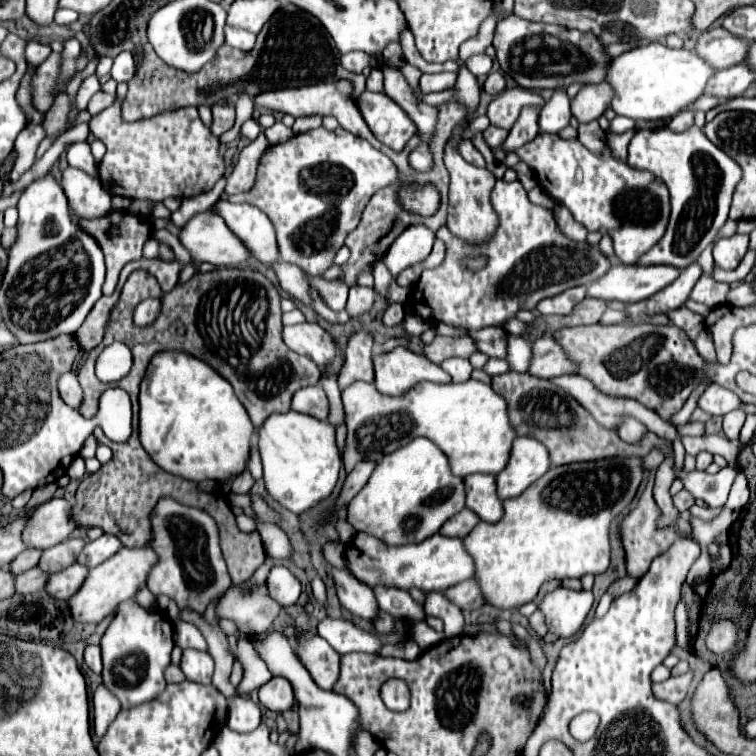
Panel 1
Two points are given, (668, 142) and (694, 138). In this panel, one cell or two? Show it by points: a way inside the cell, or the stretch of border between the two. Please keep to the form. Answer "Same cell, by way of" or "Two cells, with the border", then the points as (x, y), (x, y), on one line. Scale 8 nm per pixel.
Same cell, by way of (681, 139)

